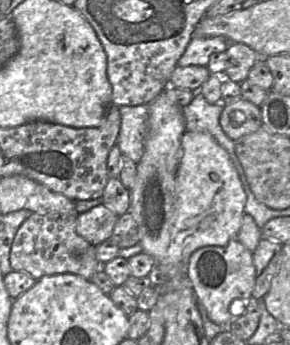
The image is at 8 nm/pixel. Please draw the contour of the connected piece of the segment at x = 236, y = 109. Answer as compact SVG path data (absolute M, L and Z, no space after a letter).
M239 98L225 105L219 123L225 134L236 141L262 126L261 109L252 102Z

